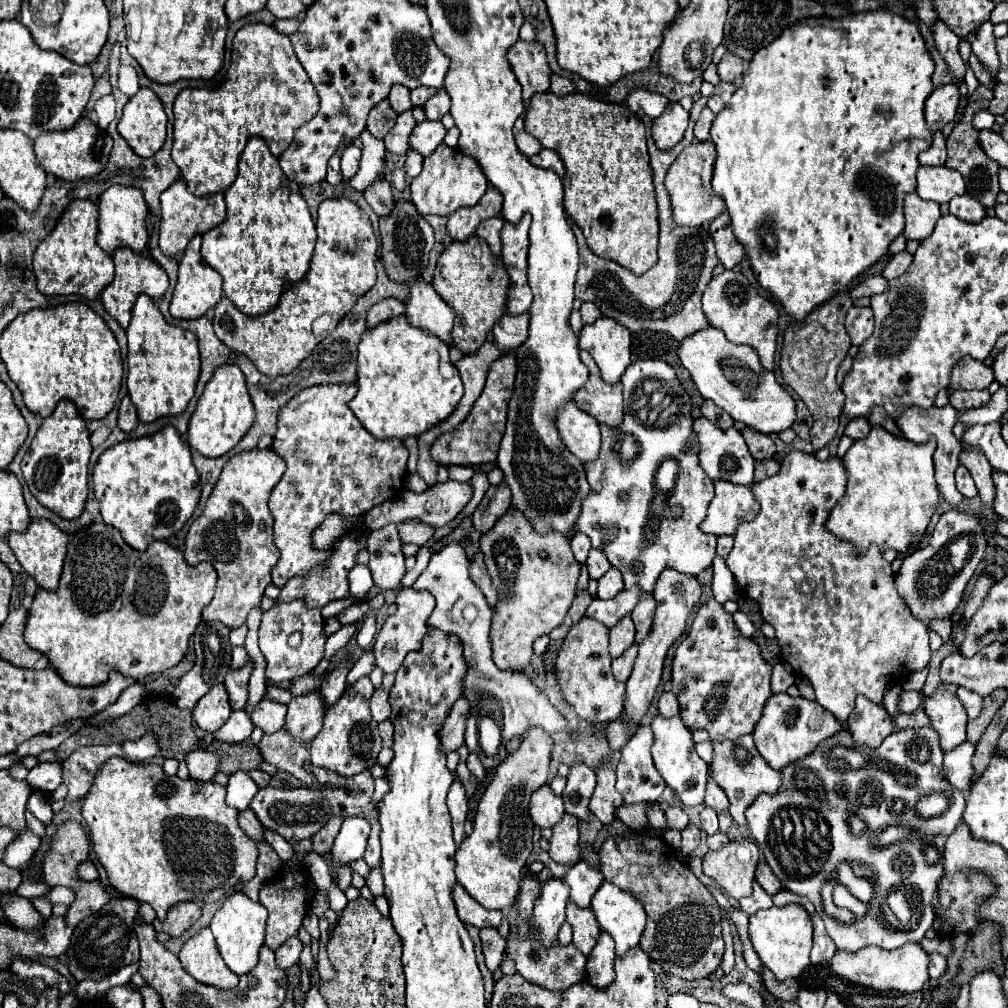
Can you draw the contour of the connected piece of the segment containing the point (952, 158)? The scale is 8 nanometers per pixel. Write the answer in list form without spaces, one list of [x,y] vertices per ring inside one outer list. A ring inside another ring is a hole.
[[[979,84],[979,88],[973,92],[973,96],[969,98],[967,102],[967,108],[965,108],[965,114],[963,114],[963,120],[953,128],[951,136],[947,138],[947,162],[945,166],[947,168],[953,168],[953,170],[959,170],[965,178],[965,184],[967,184],[967,194],[973,196],[975,200],[979,200],[983,206],[987,208],[993,208],[995,206],[995,196],[999,194],[999,178],[997,178],[997,172],[999,172],[999,164],[995,164],[993,160],[989,160],[985,156],[985,152],[981,150],[979,142],[977,142],[977,130],[973,128],[971,120],[973,120],[973,114],[979,112],[979,110],[985,110],[991,102],[991,96],[993,92],[989,88],[985,88],[983,84]]]

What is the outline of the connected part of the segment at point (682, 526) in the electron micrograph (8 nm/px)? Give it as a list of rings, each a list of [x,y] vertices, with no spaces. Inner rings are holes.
[[[637,360],[629,364],[627,372],[621,378],[625,390],[625,418],[623,424],[617,428],[617,432],[633,434],[639,452],[633,460],[623,462],[617,456],[619,448],[611,446],[601,446],[599,448],[599,460],[593,460],[591,464],[583,464],[587,472],[587,482],[591,486],[591,496],[583,500],[583,508],[579,514],[579,520],[575,522],[575,532],[581,532],[589,536],[593,548],[601,550],[609,564],[613,568],[619,568],[623,574],[623,584],[625,588],[639,586],[645,592],[653,592],[655,580],[665,568],[673,568],[681,574],[697,576],[705,568],[711,566],[713,556],[715,556],[715,544],[717,536],[703,534],[699,530],[701,520],[707,516],[707,506],[713,498],[713,480],[707,478],[707,474],[699,468],[699,440],[691,428],[693,416],[691,416],[691,398],[681,386],[681,382],[675,376],[675,370],[665,362],[665,360]],[[665,458],[675,458],[679,464],[679,474],[675,480],[673,492],[665,500],[665,510],[661,514],[659,526],[653,532],[653,540],[645,540],[645,526],[649,524],[649,514],[651,514],[651,500],[655,496],[655,474]]]

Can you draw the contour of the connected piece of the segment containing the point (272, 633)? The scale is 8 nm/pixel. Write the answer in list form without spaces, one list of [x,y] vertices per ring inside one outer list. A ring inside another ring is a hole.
[[[295,600],[289,604],[275,604],[271,610],[263,614],[263,622],[259,628],[259,648],[267,660],[267,678],[271,682],[293,680],[303,674],[309,674],[325,654],[327,636],[323,634],[323,618],[319,608],[305,608],[303,600]],[[299,632],[299,646],[289,646],[289,636]]]

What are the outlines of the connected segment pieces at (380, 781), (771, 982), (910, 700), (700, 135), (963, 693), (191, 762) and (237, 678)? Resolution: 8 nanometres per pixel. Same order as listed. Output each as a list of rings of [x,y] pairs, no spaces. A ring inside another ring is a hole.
[[[383,776],[383,778],[377,778],[377,780],[375,780],[375,792],[373,792],[373,796],[371,796],[371,804],[373,804],[373,808],[375,808],[375,810],[377,810],[379,800],[387,794],[387,788],[389,788],[389,784],[387,784],[387,776]]]
[[[761,966],[761,980],[765,984],[765,988],[779,1000],[797,1000],[797,992],[799,992],[799,984],[795,980],[783,980],[783,984],[775,982],[775,978],[771,976],[771,970]]]
[[[909,690],[909,692],[903,692],[901,694],[901,702],[899,702],[899,710],[901,712],[915,712],[923,706],[923,696],[921,692],[915,692],[915,690]]]
[[[705,106],[699,120],[697,120],[697,124],[695,124],[695,138],[697,140],[701,140],[701,142],[709,140],[709,128],[713,124],[713,118],[715,118],[715,114]]]
[[[959,686],[959,688],[957,688],[957,696],[959,696],[961,704],[965,706],[965,710],[967,710],[967,716],[969,716],[969,718],[979,716],[981,706],[983,706],[983,698],[981,698],[979,694],[975,694],[975,692],[971,692],[971,690],[967,690],[967,688]]]
[[[209,750],[189,752],[185,762],[187,762],[187,768],[189,768],[189,778],[191,780],[209,782],[219,772],[219,758]]]
[[[247,664],[245,668],[239,668],[239,670],[231,670],[225,676],[225,688],[229,692],[229,700],[231,700],[233,710],[245,710],[245,706],[247,706],[249,674],[251,674],[251,664]]]

